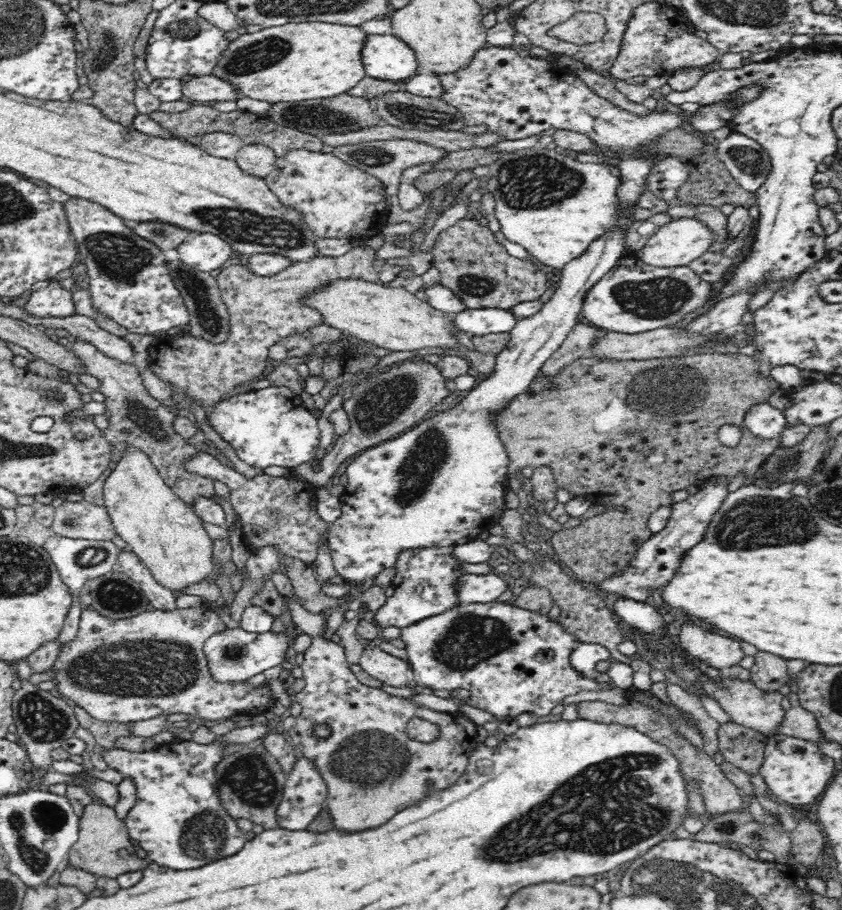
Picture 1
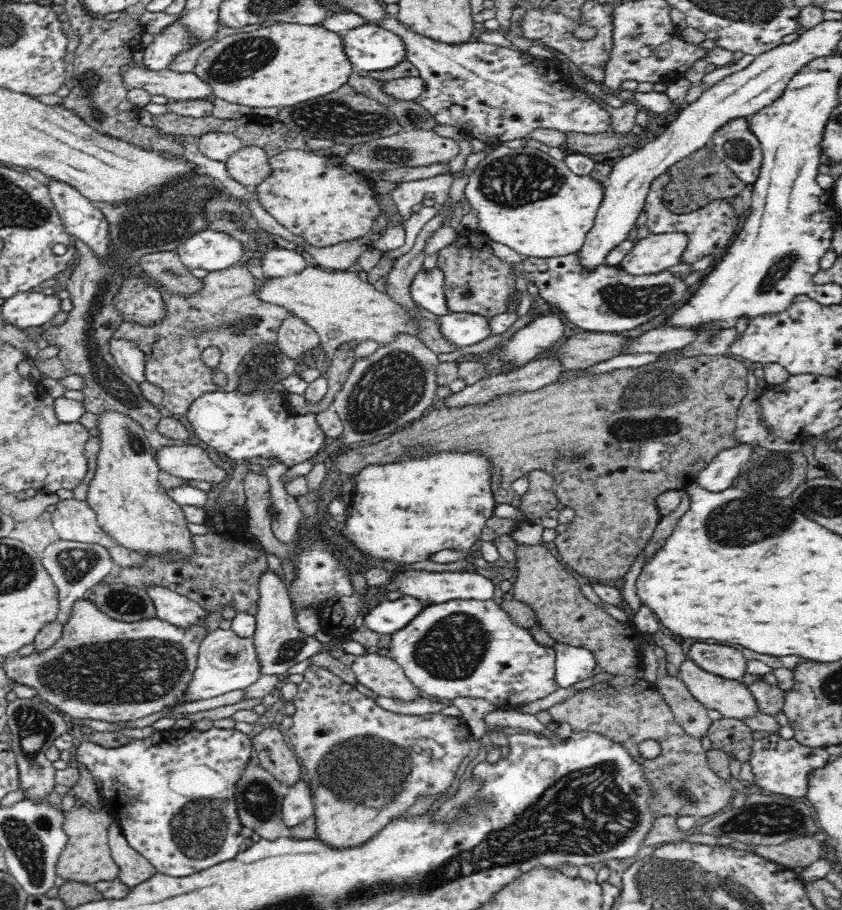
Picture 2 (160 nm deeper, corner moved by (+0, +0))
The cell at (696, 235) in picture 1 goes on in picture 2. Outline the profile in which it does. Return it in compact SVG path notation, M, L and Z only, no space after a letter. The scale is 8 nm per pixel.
M685 232L650 234L636 240L618 265L631 275L656 274L680 264L687 245L688 235Z

